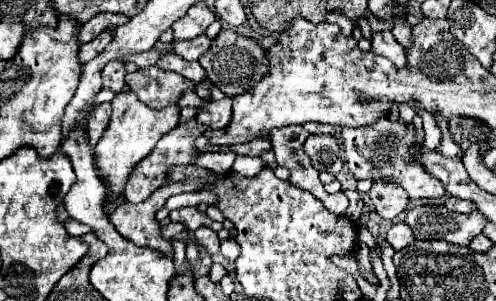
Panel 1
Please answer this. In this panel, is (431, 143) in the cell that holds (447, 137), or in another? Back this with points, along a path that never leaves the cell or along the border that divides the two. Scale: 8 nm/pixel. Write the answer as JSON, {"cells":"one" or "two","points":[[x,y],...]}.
{"cells":"two","points":[[433,114],[434,121],[436,122],[436,125],[438,125],[441,131],[441,141],[439,147],[436,150]]}

